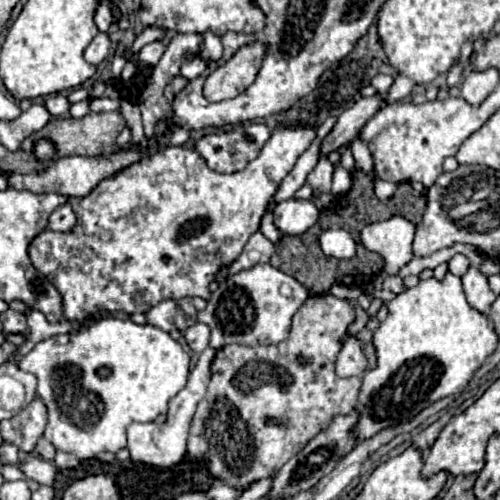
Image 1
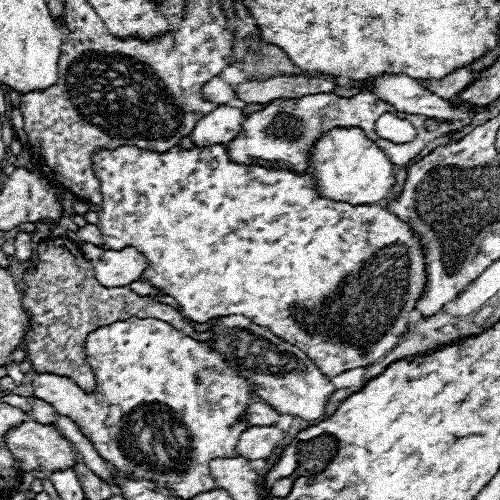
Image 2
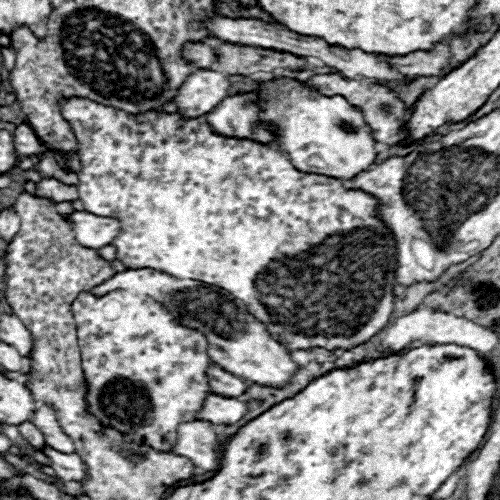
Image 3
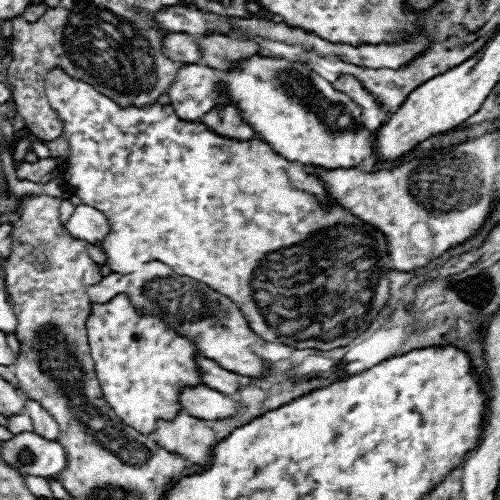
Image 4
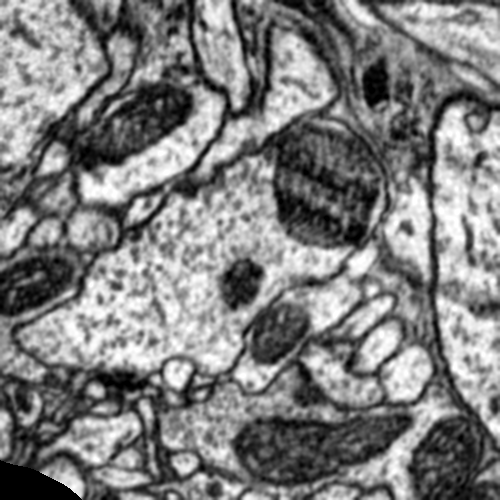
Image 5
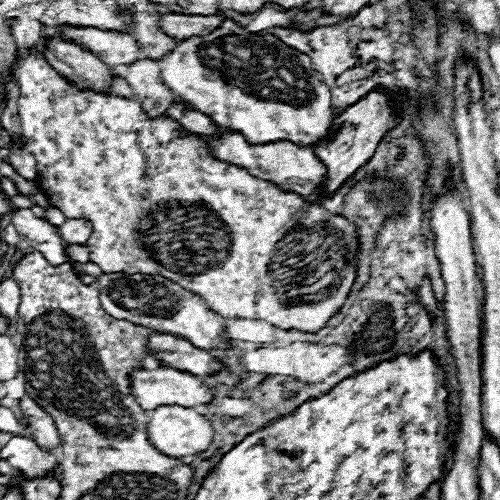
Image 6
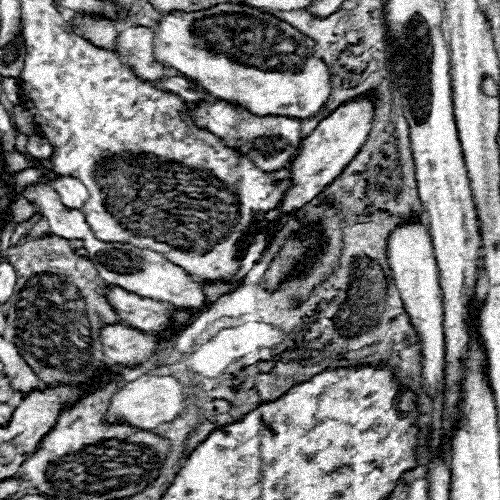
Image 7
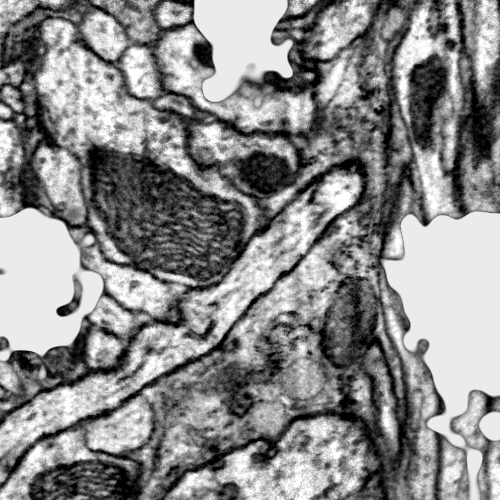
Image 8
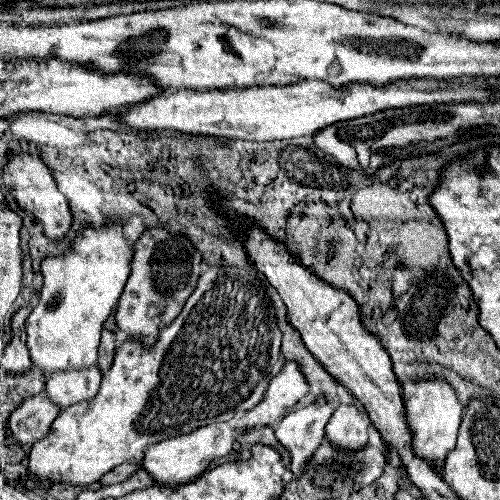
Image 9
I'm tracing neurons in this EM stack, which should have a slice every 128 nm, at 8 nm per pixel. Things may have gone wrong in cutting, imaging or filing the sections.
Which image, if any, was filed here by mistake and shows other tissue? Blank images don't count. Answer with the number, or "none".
1

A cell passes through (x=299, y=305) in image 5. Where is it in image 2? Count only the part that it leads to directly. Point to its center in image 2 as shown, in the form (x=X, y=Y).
(x=285, y=379)

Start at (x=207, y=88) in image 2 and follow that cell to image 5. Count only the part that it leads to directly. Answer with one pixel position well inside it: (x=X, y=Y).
(x=49, y=230)

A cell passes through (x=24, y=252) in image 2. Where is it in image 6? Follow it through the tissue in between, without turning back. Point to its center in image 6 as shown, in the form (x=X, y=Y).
(x=6, y=296)

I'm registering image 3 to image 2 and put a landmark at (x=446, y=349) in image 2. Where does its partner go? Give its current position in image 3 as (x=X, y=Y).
(x=423, y=334)

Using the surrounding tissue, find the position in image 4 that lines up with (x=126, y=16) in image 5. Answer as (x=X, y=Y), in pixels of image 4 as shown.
(x=392, y=33)

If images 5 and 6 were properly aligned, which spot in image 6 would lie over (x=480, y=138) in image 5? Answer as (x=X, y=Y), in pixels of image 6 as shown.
(x=433, y=381)

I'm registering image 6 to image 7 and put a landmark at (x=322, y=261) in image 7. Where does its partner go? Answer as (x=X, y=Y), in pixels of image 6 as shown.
(x=326, y=282)

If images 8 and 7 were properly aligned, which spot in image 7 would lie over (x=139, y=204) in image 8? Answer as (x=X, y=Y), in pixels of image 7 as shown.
(x=132, y=182)

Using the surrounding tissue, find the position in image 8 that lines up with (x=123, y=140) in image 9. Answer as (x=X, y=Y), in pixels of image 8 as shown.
(x=374, y=118)

